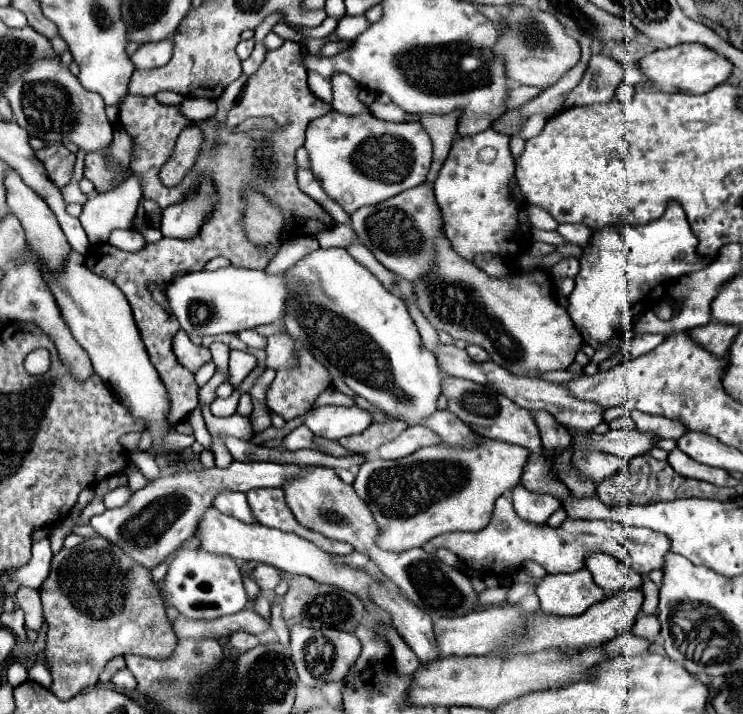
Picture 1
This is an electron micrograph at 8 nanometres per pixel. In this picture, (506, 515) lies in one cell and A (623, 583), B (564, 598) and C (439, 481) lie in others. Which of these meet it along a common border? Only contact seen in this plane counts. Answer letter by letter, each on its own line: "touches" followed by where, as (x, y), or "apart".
A: touches (616, 559)
B: touches (566, 572)
C: touches (468, 531)

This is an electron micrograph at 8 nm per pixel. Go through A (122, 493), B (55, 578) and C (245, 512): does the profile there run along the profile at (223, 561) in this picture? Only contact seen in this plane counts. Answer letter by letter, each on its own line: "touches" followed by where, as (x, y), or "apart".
A: apart
B: touches (161, 596)
C: apart

